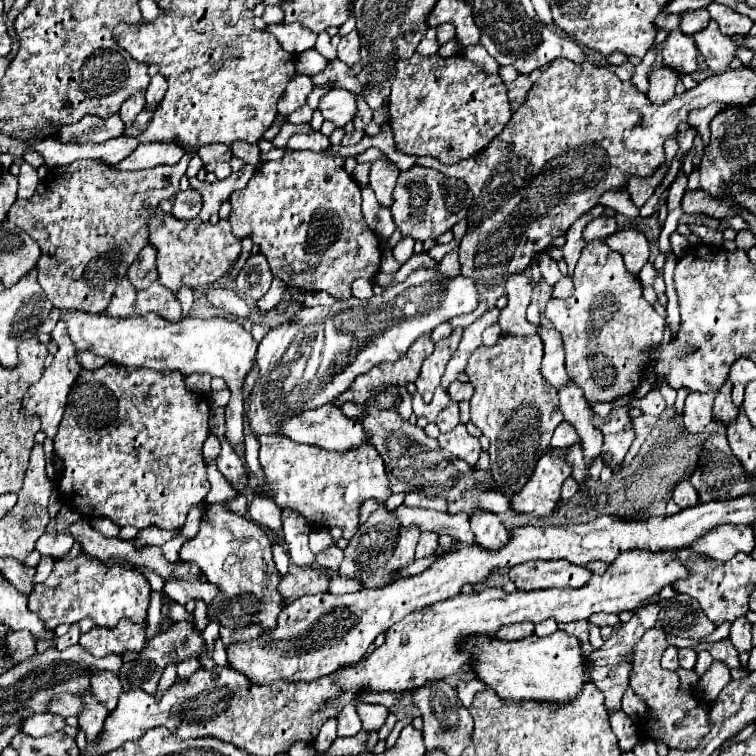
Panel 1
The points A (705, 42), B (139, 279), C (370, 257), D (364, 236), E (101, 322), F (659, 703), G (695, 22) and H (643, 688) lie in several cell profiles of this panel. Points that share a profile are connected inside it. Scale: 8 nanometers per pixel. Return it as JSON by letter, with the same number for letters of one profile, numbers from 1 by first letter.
{"A":1,"B":2,"C":3,"D":3,"E":4,"F":5,"G":6,"H":5}

